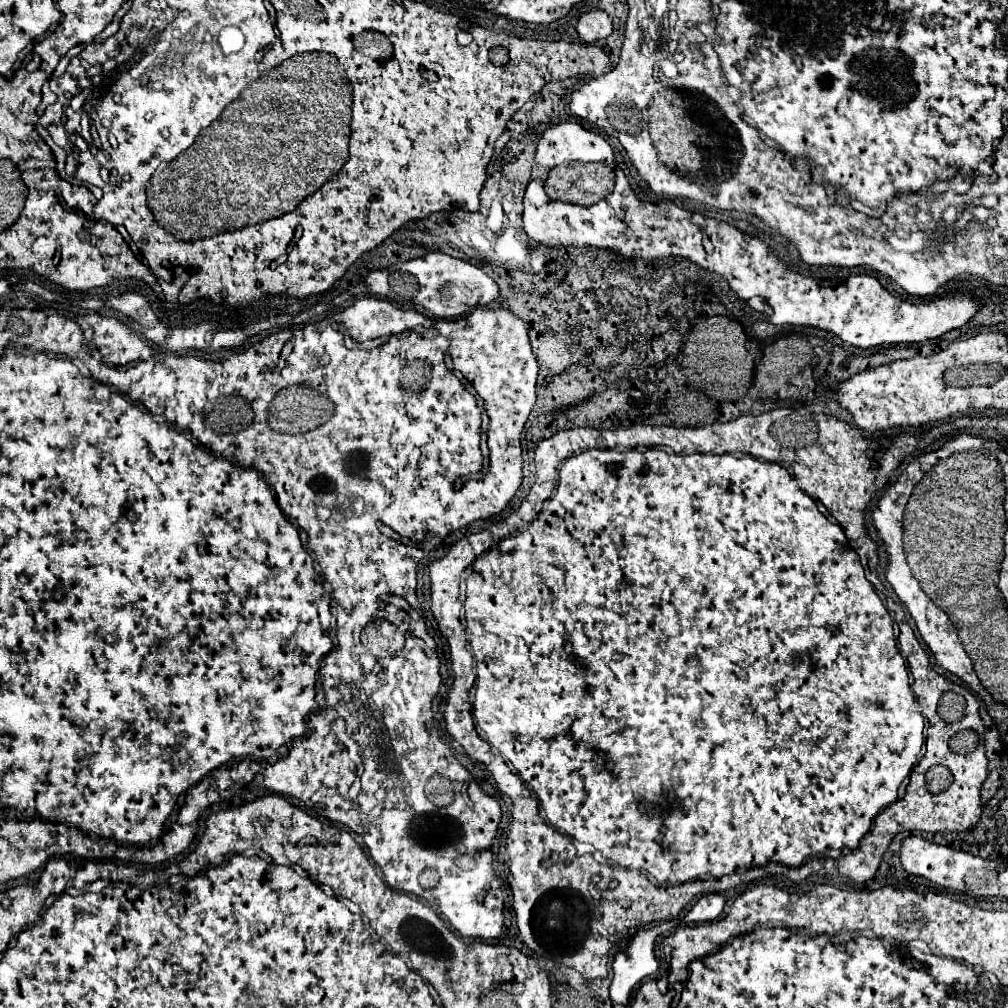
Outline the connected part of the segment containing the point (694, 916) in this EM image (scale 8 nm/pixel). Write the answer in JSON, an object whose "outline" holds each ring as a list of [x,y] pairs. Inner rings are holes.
{"outline":[[[721,894],[703,896],[685,916],[685,922],[711,922],[721,916],[725,908],[725,898]]]}

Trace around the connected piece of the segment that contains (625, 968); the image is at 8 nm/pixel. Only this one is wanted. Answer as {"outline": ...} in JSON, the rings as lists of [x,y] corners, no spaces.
{"outline":[[[639,930],[625,952],[619,952],[613,960],[611,1000],[615,1004],[629,1004],[635,986],[649,974],[655,974],[659,964],[653,954],[655,932]]]}

